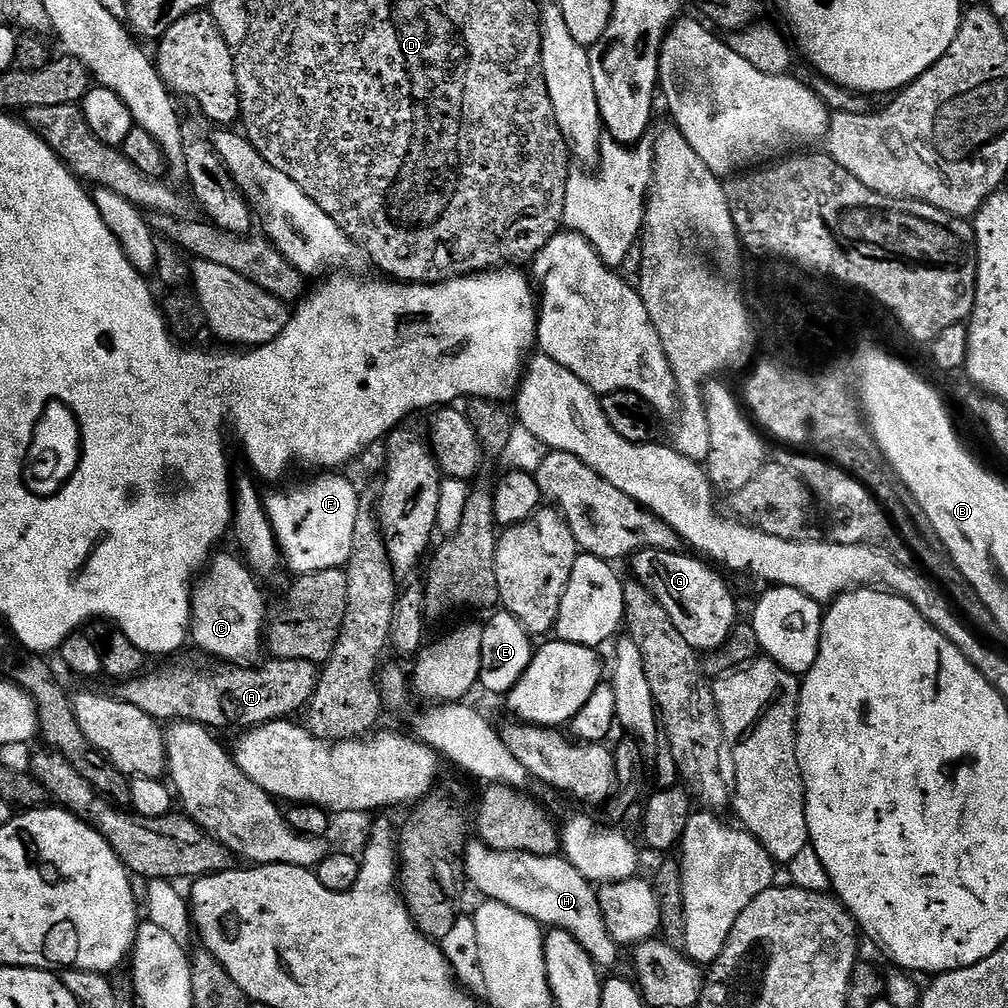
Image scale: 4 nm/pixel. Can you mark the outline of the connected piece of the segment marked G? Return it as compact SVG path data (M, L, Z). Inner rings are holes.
M641 547L631 557L631 575L658 598L662 610L670 614L678 634L686 638L690 647L700 654L717 651L728 643L738 623L736 600L727 582L719 576L721 573L711 563L692 554L680 555L679 551L659 552L657 548Z

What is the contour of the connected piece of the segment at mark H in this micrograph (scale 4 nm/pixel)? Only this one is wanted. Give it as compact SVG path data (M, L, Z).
M476 838L465 847L462 863L467 883L473 884L485 901L497 900L510 906L545 929L561 928L568 932L590 954L597 969L615 966L622 948L606 930L597 889L563 855L499 852Z

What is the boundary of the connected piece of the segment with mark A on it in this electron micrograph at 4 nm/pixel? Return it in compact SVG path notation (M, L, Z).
M268 660L259 666L227 662L168 664L157 672L148 670L124 680L119 685L118 696L158 721L190 720L194 724L203 724L209 730L222 727L224 716L232 723L244 724L243 727L249 729L268 724L271 720L295 717L295 712L303 713L312 701L321 669L305 660Z

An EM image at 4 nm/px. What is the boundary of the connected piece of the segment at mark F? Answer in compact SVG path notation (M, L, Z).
M324 472L302 490L294 490L288 495L268 494L265 497L267 516L281 557L293 575L345 567L348 563L360 492L340 475Z

